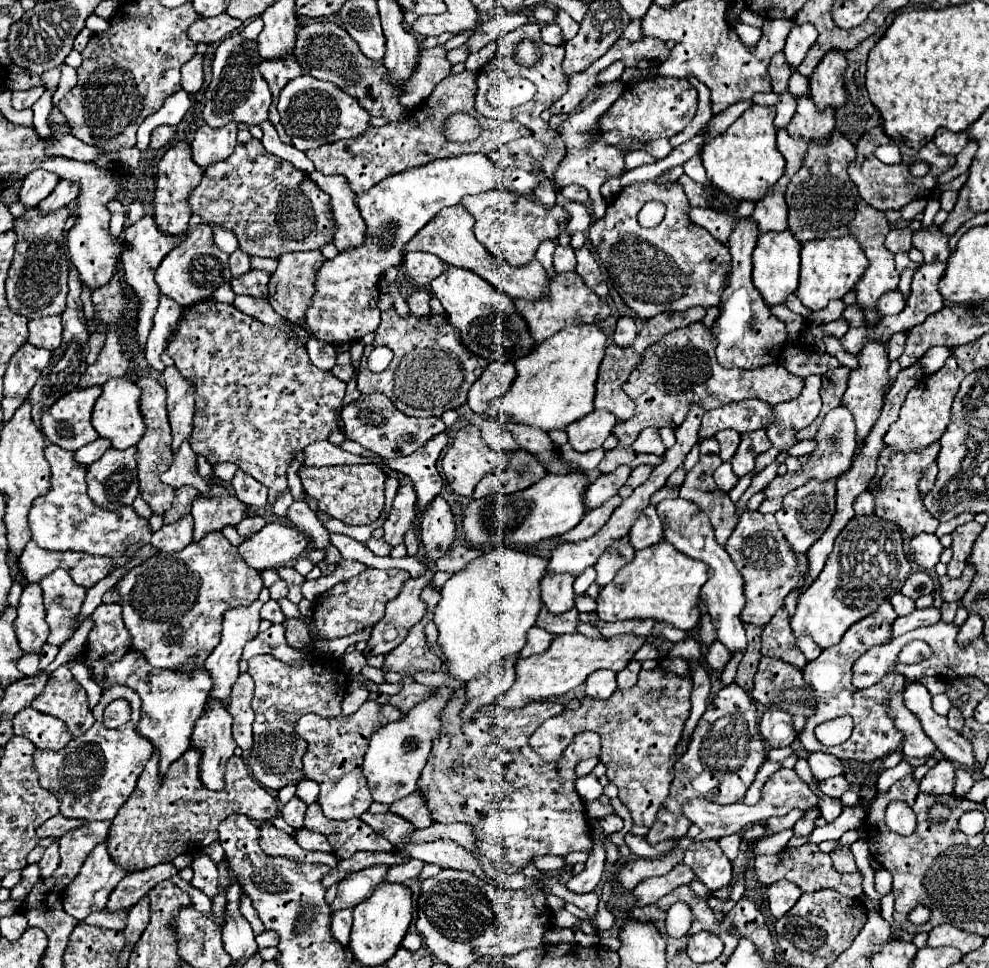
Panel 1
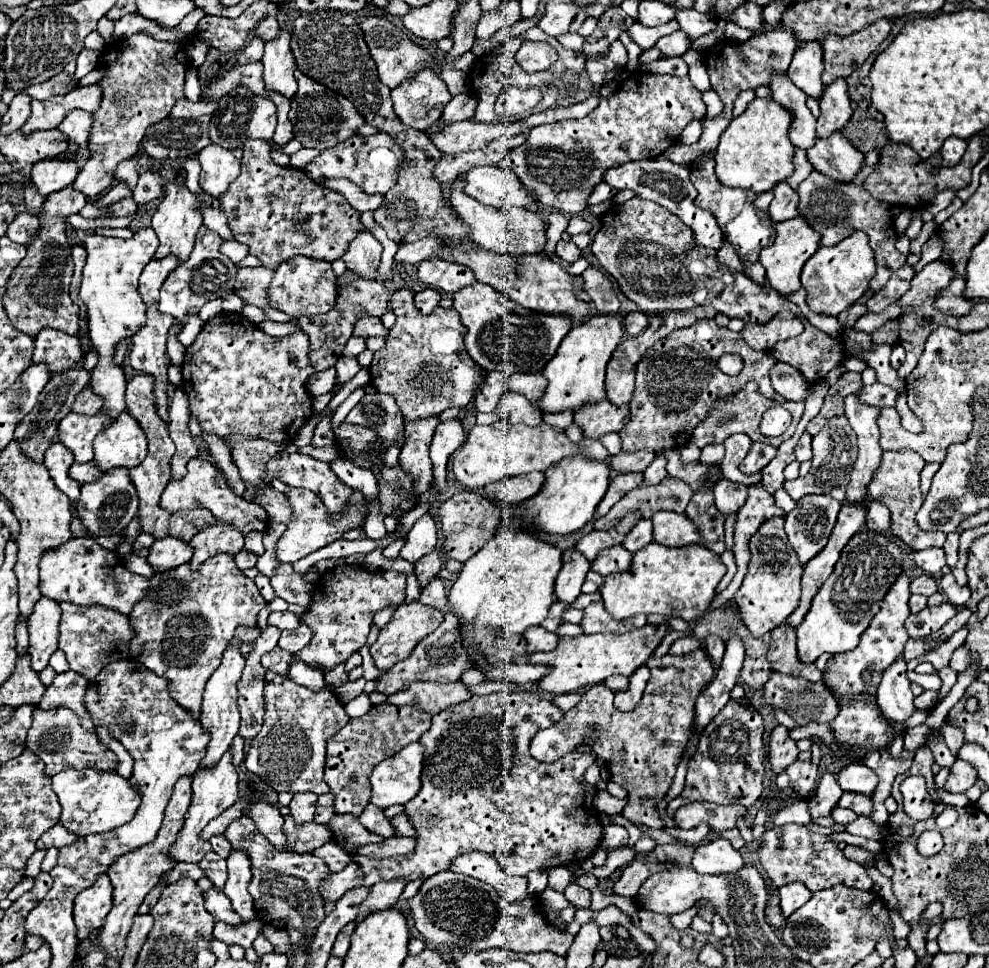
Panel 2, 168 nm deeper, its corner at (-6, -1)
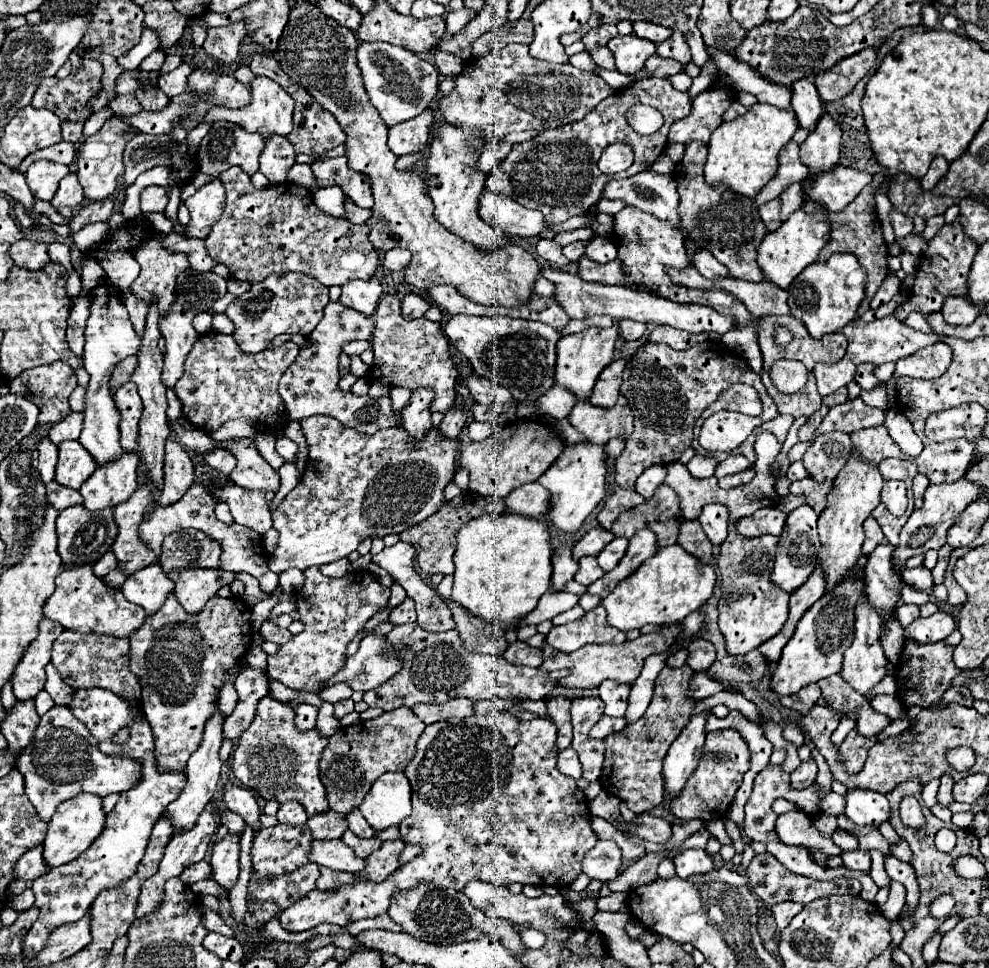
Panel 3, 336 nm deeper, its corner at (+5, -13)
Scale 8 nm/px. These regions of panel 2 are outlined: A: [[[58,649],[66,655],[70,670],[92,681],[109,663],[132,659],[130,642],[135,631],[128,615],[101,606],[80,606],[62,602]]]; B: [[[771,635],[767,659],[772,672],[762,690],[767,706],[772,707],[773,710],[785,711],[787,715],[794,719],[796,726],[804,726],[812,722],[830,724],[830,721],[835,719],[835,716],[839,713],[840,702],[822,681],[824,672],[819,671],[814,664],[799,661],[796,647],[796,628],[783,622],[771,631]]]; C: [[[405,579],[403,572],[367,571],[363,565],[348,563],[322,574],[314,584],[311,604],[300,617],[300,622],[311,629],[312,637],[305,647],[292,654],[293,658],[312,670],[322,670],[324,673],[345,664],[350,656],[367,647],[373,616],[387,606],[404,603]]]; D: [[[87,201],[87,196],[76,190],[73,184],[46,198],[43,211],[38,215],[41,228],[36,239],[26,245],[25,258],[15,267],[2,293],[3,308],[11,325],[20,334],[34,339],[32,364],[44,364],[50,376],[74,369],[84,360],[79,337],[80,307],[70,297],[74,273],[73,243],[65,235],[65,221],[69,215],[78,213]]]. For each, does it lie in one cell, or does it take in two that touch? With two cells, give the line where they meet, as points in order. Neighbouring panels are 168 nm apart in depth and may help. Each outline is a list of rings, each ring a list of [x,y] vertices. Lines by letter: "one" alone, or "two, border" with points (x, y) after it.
A: one
B: two, border (772, 672), (778, 671), (780, 673), (796, 675), (812, 682), (821, 680)
C: one
D: two, border (78, 336), (47, 328), (42, 329), (35, 339)

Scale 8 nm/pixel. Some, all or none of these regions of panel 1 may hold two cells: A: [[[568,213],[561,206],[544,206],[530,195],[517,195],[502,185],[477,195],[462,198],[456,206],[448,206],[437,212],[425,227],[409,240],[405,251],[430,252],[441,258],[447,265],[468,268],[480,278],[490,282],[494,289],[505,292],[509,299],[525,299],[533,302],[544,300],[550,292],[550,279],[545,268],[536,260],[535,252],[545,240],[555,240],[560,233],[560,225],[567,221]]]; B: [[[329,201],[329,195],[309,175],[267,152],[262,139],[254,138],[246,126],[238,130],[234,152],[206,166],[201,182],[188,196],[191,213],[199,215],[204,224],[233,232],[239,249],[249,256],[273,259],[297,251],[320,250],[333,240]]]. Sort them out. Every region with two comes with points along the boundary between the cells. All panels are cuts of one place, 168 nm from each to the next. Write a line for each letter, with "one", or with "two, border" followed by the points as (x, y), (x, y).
A: two, border (460, 202), (473, 218), (474, 236), (495, 256), (511, 266), (525, 265), (534, 259)
B: one

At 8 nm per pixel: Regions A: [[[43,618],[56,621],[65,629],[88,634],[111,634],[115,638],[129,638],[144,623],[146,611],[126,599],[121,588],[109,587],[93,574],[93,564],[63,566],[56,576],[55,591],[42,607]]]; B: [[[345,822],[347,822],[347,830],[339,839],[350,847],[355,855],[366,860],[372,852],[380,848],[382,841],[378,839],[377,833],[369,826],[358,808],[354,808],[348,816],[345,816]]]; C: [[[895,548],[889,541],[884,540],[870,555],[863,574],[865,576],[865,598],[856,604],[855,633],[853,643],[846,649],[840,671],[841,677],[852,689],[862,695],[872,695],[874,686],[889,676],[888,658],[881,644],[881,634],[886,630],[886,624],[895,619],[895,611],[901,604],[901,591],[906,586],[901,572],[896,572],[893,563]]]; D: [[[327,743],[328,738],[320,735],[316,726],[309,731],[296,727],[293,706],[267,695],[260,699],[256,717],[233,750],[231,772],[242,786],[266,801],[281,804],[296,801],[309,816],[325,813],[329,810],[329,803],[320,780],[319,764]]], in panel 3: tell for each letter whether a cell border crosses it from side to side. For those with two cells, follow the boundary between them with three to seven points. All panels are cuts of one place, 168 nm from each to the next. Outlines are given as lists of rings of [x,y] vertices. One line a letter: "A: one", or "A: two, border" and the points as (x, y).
A: one
B: two, border (347, 830), (362, 838), (376, 836)
C: two, border (865, 598), (877, 612), (882, 632)
D: one

